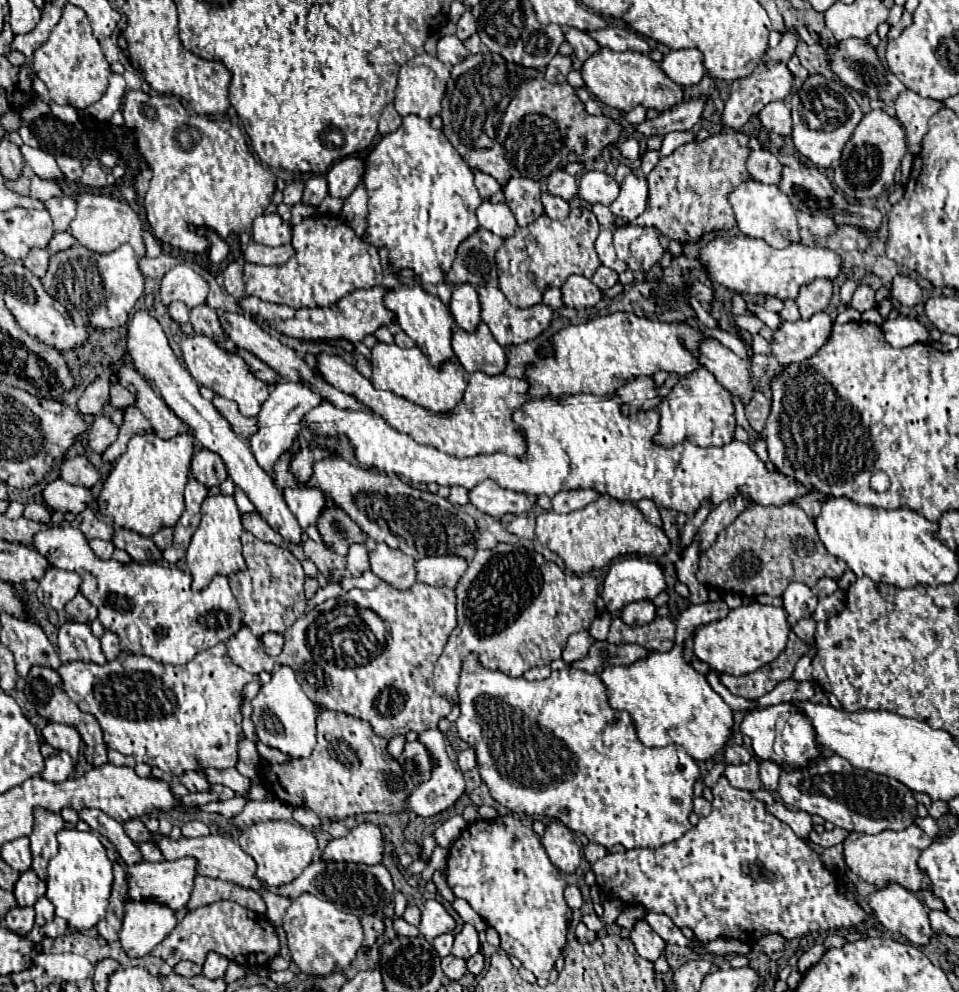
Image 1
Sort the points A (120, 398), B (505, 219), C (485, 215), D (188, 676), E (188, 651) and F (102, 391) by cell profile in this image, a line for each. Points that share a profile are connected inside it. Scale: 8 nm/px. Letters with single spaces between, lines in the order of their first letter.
A
B C
D
E
F

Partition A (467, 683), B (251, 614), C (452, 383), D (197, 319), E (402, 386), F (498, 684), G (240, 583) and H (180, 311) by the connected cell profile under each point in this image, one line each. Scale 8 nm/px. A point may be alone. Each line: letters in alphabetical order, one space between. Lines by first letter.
A F
B G
C E
D
H

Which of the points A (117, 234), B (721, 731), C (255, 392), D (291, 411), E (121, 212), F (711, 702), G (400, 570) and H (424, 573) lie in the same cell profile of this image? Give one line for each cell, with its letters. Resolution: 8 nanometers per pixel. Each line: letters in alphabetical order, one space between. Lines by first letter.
A E
B F
C
D
G
H

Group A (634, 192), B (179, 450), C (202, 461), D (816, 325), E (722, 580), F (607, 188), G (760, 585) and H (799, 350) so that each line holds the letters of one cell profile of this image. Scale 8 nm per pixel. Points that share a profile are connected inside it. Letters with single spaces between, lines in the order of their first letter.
A
B
C
D H
E G
F

